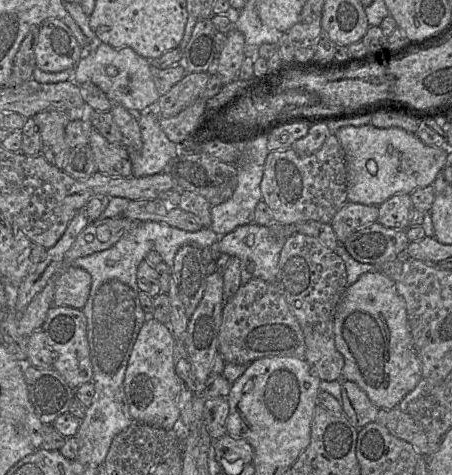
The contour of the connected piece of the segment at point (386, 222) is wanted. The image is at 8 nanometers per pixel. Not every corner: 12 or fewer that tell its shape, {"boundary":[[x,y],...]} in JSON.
{"boundary":[[396,194],[378,206],[377,222],[407,230],[414,205]]}

